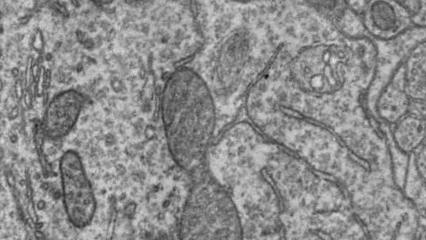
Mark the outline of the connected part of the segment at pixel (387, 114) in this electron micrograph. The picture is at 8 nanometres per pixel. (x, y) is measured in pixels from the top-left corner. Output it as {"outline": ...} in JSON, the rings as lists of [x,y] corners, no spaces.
{"outline":[[[403,62],[396,69],[377,103],[378,113],[390,125],[394,126],[408,114],[410,98],[405,92],[405,86],[406,66]]]}

